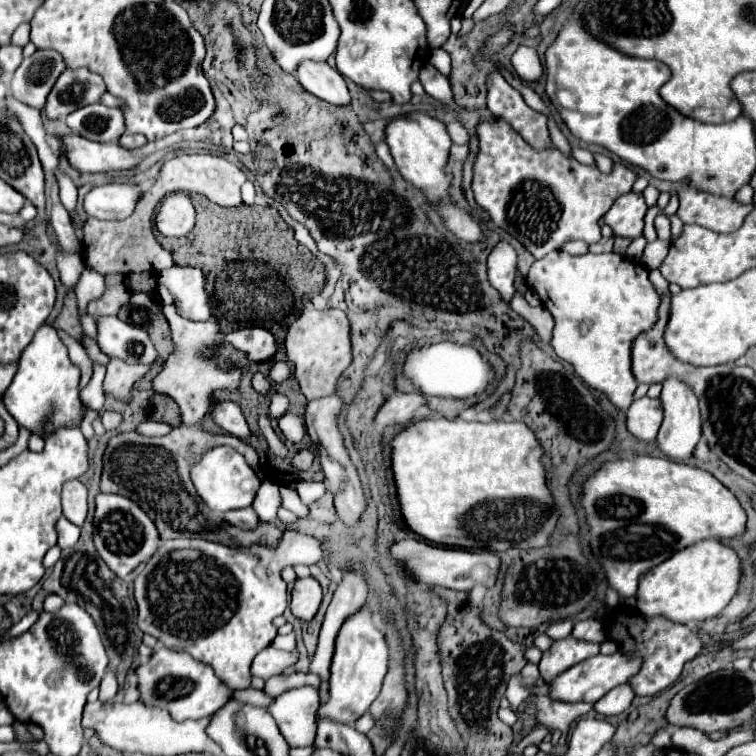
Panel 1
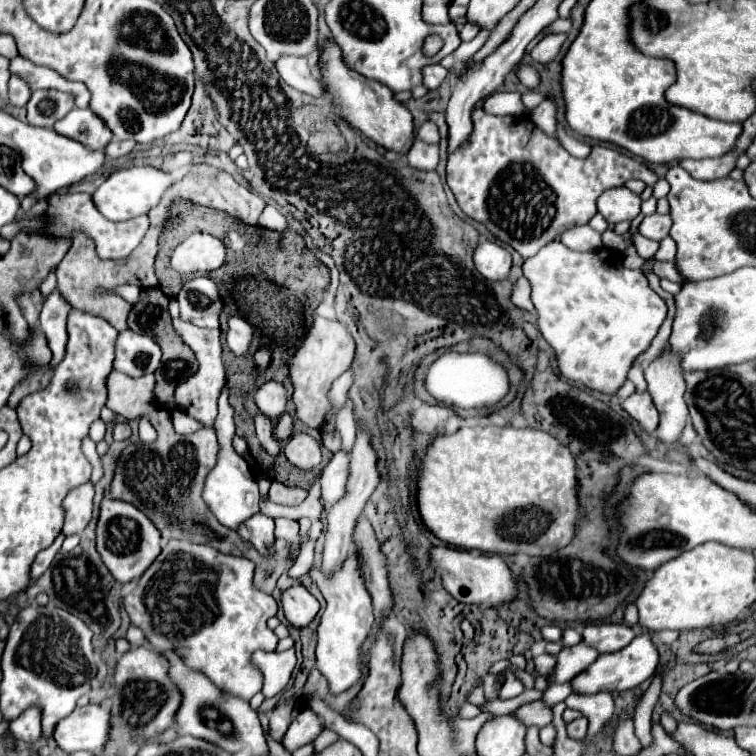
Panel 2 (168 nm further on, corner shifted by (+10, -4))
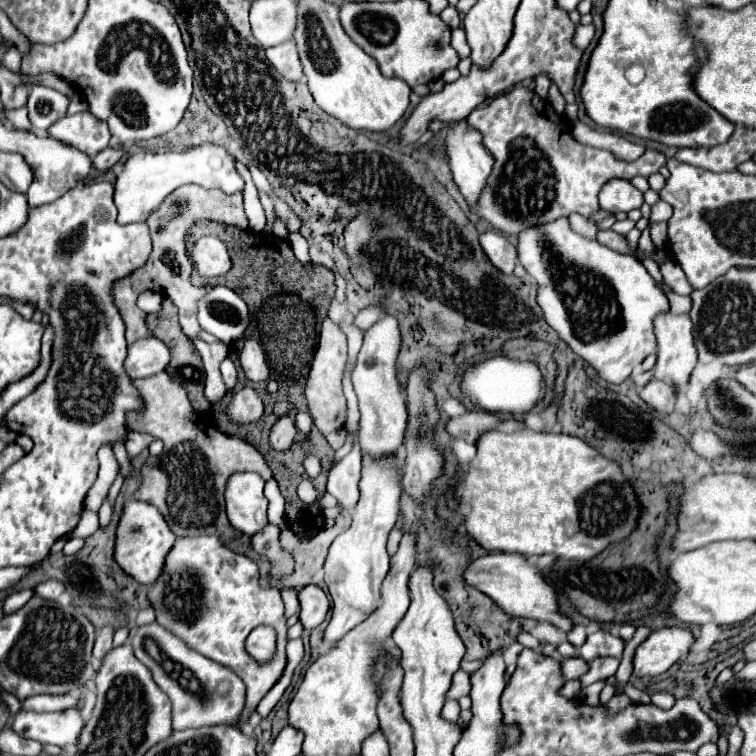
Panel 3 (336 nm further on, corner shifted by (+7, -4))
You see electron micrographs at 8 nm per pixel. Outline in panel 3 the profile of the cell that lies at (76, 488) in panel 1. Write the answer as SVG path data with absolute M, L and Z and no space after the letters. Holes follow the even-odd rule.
M84 509L82 519L80 519L78 527L70 533L70 537L82 537L82 539L86 539L92 533L96 533L96 529L98 529L98 513L94 513L90 509Z

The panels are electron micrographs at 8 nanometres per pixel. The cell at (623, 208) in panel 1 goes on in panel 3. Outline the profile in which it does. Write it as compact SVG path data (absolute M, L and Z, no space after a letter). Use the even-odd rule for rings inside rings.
M624 179L608 181L600 191L600 207L610 213L628 213L630 209L638 209L642 203L642 193Z

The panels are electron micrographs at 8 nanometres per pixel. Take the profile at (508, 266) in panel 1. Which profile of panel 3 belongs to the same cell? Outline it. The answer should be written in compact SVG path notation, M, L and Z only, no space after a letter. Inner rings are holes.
M500 231L480 233L480 245L490 261L506 275L512 275L516 265L516 247Z

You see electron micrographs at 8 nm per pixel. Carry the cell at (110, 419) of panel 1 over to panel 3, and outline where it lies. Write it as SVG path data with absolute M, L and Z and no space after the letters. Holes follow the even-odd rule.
M130 431L128 439L126 439L126 449L130 453L130 457L138 457L144 449L148 449L148 445L154 441L152 435L148 433L138 433L138 431Z

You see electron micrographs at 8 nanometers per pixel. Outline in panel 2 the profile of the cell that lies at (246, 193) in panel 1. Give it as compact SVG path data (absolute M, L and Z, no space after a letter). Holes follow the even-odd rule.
M266 205L264 212L259 218L260 227L283 232L289 229L289 225L283 215L281 215L273 206Z

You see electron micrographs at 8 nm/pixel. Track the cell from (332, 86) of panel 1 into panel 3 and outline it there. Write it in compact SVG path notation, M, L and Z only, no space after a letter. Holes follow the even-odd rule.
M284 41L276 47L268 47L266 57L270 65L288 81L298 81L302 77L302 65L294 41Z

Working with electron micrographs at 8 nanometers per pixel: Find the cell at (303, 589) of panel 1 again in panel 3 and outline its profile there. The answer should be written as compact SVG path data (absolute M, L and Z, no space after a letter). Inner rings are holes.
M306 585L304 589L300 589L298 599L300 599L300 607L302 607L300 623L304 625L304 629L318 627L330 611L330 601L328 601L328 595L324 593L324 589L318 585Z

